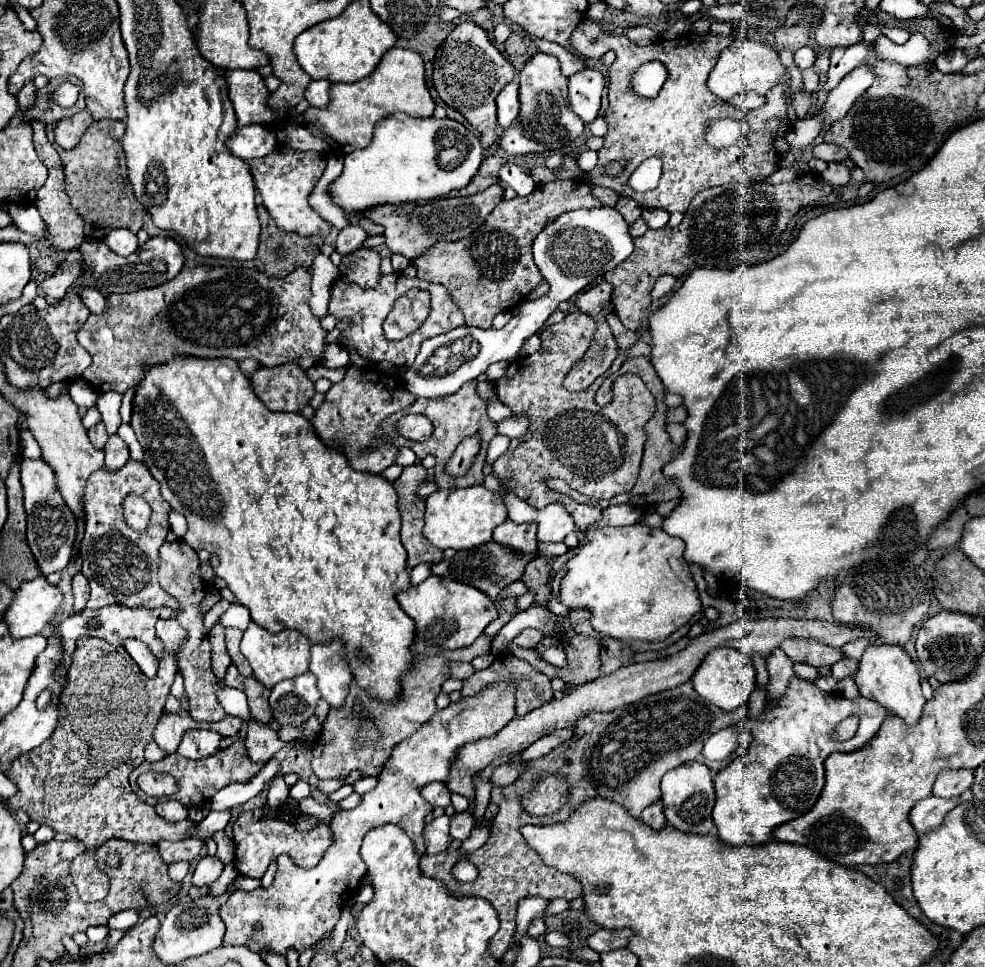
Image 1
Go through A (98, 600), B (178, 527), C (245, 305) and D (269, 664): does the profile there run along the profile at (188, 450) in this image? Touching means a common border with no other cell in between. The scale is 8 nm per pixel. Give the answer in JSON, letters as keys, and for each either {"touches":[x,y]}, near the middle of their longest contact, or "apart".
{"A":{"touches":[159,486]},"B":{"touches":[185,521]},"C":{"touches":[184,357]},"D":{"touches":[281,631]}}

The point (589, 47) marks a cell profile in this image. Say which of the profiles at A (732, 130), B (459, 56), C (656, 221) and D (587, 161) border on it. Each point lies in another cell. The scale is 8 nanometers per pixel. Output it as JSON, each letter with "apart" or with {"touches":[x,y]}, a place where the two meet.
{"A":{"touches":[728,145]},"B":"apart","C":{"touches":[657,208]},"D":{"touches":[594,165]}}

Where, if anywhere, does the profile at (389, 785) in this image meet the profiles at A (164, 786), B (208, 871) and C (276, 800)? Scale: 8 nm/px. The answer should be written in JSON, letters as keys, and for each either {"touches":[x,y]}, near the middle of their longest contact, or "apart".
{"A":"apart","B":"apart","C":"apart"}

